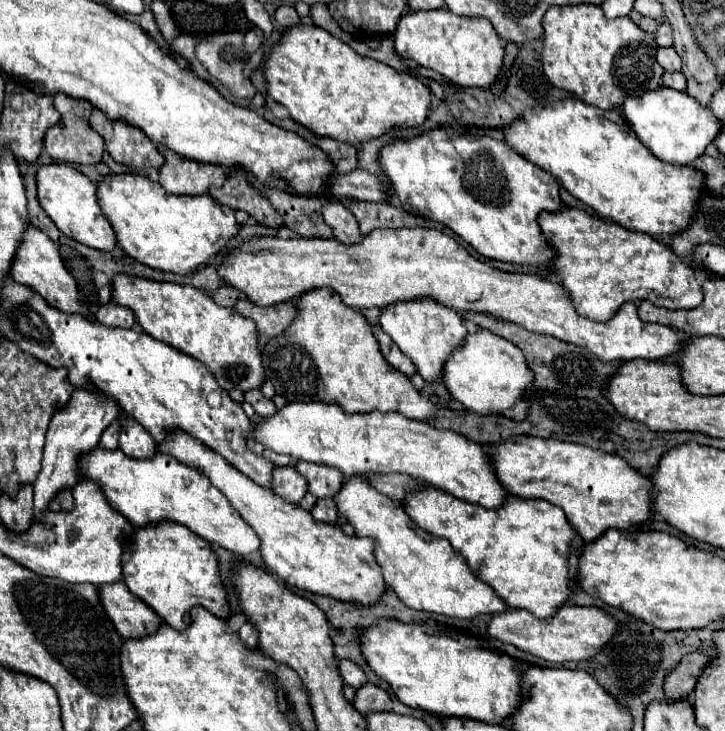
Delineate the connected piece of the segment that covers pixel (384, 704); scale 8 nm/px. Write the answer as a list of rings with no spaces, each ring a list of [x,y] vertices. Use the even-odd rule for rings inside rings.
[[[366,683],[362,685],[358,691],[356,691],[356,697],[352,701],[354,709],[360,711],[360,713],[370,713],[370,711],[392,711],[392,699],[390,695],[372,685],[372,683]]]

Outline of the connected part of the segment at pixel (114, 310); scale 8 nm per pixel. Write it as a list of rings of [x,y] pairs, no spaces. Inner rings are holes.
[[[110,301],[108,305],[102,305],[98,309],[98,313],[96,313],[96,319],[102,325],[110,325],[110,327],[128,327],[128,329],[134,327],[134,315],[132,315],[132,311],[116,305],[114,301]]]

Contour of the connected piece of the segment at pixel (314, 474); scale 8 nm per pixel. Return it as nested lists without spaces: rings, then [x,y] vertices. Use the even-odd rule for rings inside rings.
[[[298,461],[294,467],[300,475],[306,477],[308,491],[314,497],[332,497],[336,493],[336,487],[340,487],[340,483],[344,481],[340,471],[336,471],[334,467],[324,467],[320,463]]]

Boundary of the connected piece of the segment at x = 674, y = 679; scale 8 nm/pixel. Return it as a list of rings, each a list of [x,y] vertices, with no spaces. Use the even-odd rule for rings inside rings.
[[[688,653],[682,657],[682,661],[668,671],[664,679],[664,697],[666,701],[684,699],[688,693],[692,693],[692,687],[696,685],[696,675],[704,669],[708,663],[708,655],[704,653]]]

